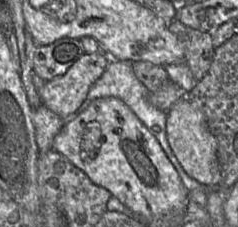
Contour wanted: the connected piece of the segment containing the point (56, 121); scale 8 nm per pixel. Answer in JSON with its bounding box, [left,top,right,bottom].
[31,105,65,153]

